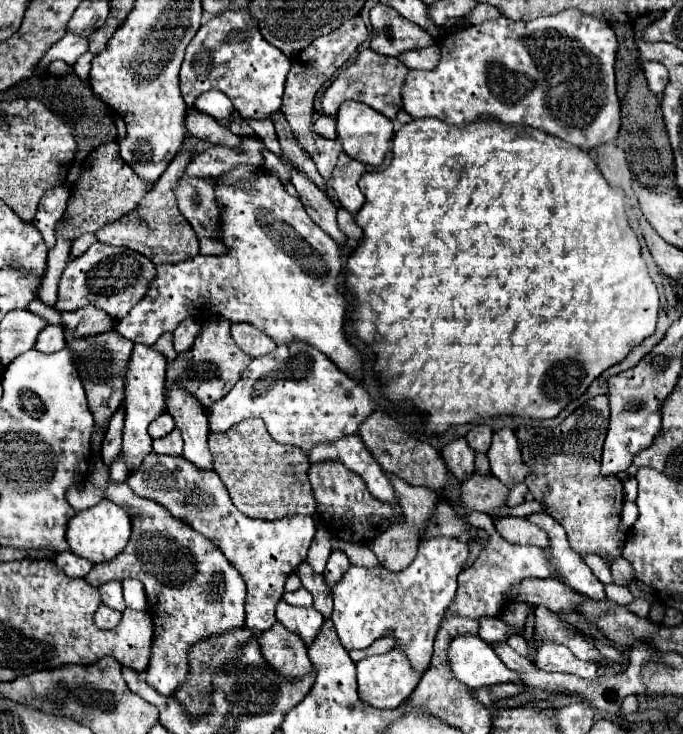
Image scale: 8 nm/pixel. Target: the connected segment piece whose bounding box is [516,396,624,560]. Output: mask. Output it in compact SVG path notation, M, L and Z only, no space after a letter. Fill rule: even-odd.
M596 396L592 398L586 406L580 406L574 414L570 414L560 426L550 430L550 440L548 440L548 428L532 428L532 426L520 426L516 430L522 458L524 462L532 468L532 474L526 478L526 486L534 500L544 502L550 510L550 516L556 518L562 528L568 534L570 546L578 554L602 554L606 552L608 556L618 558L622 552L622 538L620 538L620 512L624 504L624 492L622 492L622 482L616 476L602 476L600 474L600 456L602 456L602 444L604 436L608 432L608 418L610 418L610 404L608 396Z

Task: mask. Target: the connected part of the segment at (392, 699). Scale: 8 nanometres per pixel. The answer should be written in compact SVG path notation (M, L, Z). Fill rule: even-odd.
M392 648L386 654L368 656L356 664L358 668L358 694L364 702L374 708L396 708L400 706L422 680L422 672L416 672L408 660L408 656L400 648Z

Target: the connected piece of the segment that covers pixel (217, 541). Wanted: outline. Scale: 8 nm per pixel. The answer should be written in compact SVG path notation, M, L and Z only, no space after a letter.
M150 452L142 466L130 472L126 484L138 496L158 502L176 520L206 536L238 570L238 574L242 574L248 588L244 620L246 628L264 632L276 622L274 610L280 602L280 596L284 594L286 576L306 560L310 542L316 532L316 524L310 516L296 514L274 522L248 518L232 504L226 486L214 470L196 468L182 456L158 456Z

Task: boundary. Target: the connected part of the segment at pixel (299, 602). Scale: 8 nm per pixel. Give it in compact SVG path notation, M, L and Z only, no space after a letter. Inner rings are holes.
M300 588L300 590L296 590L296 592L286 592L286 594L282 596L282 600L286 600L286 602L292 604L292 606L312 606L312 602L314 602L312 594L310 594L306 588Z

